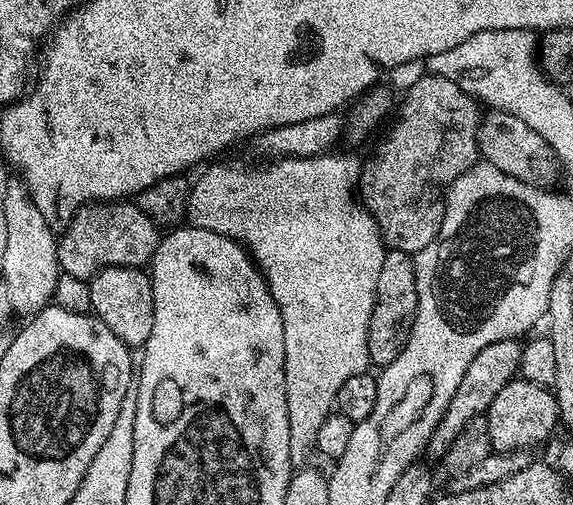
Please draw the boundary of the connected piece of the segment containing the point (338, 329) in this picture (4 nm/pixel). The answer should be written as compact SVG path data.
M329 151L318 157L286 157L277 160L275 163L268 163L265 169L235 169L232 165L216 165L220 163L212 163L203 170L204 174L201 175L197 181L191 182L192 190L190 191L190 199L188 200L188 215L186 218L187 224L194 229L205 229L206 231L214 231L218 235L223 237L229 237L234 239L240 245L244 246L248 250L248 254L251 255L252 260L256 262L260 273L268 281L270 287L270 295L274 295L274 303L278 303L278 311L282 311L282 323L284 324L284 334L286 335L286 411L290 415L290 459L293 466L300 467L305 464L304 461L308 456L313 456L314 446L316 444L316 432L318 427L322 427L322 419L326 419L328 414L333 412L336 396L338 395L338 387L342 387L342 383L346 383L346 379L350 379L354 375L362 375L369 372L370 362L368 360L368 332L370 331L370 311L374 307L374 295L376 294L376 288L378 287L378 271L382 271L382 259L386 252L386 246L384 240L380 238L380 232L378 227L374 223L374 219L368 214L367 209L363 208L361 202L358 200L358 186L360 184L360 170L362 168L361 158L356 158L352 153L336 153L337 151Z

